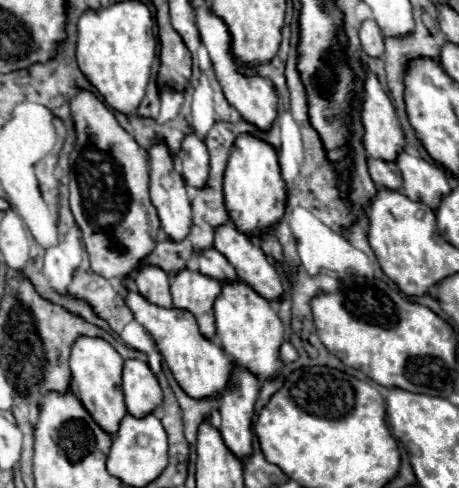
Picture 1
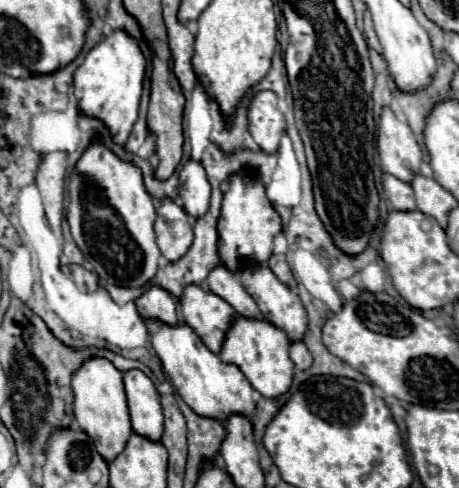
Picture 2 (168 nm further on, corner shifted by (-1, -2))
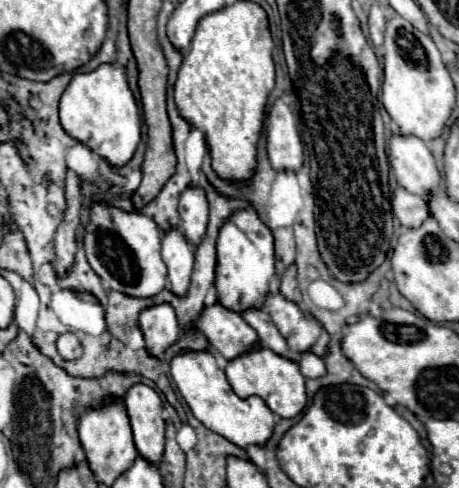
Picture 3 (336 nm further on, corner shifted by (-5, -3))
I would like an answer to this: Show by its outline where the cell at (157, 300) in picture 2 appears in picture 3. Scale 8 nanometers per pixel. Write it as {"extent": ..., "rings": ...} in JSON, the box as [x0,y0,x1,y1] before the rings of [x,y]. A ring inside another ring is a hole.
{"extent":[139,303,179,357],"rings":[[[159,303],[143,309],[139,327],[143,331],[147,349],[157,357],[179,337],[177,315],[169,303]]]}

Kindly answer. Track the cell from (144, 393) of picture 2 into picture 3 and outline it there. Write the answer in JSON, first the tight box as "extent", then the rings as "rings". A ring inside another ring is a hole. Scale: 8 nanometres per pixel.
{"extent":[125,383,165,463],"rings":[[[135,383],[125,393],[125,407],[131,419],[131,429],[139,455],[151,463],[159,463],[165,447],[161,397],[149,385]]]}

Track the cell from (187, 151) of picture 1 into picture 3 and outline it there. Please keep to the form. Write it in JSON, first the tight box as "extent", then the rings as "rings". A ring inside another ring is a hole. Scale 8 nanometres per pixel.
{"extent":[179,185,209,245],"rings":[[[189,185],[179,199],[179,213],[181,213],[183,233],[187,241],[197,245],[205,235],[207,217],[209,217],[209,203],[207,203],[205,189],[197,185]]]}

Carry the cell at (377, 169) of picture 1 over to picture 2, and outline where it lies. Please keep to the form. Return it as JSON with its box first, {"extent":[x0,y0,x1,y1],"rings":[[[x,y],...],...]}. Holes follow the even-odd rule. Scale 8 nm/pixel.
{"extent":[383,174,417,212],"rings":[[[385,174],[383,176],[383,188],[385,188],[385,194],[387,194],[389,204],[391,204],[393,210],[409,212],[409,210],[417,208],[411,184],[405,184],[399,178],[395,178],[391,174]]]}

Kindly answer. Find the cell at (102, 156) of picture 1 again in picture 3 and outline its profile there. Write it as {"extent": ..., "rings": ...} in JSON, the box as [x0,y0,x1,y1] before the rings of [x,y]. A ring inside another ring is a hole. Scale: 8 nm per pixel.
{"extent":[83,201,167,297],"rings":[[[105,201],[89,205],[89,223],[85,225],[83,249],[93,271],[113,291],[133,297],[153,297],[167,283],[167,267],[161,259],[161,229],[153,219],[139,211],[125,211]]]}

